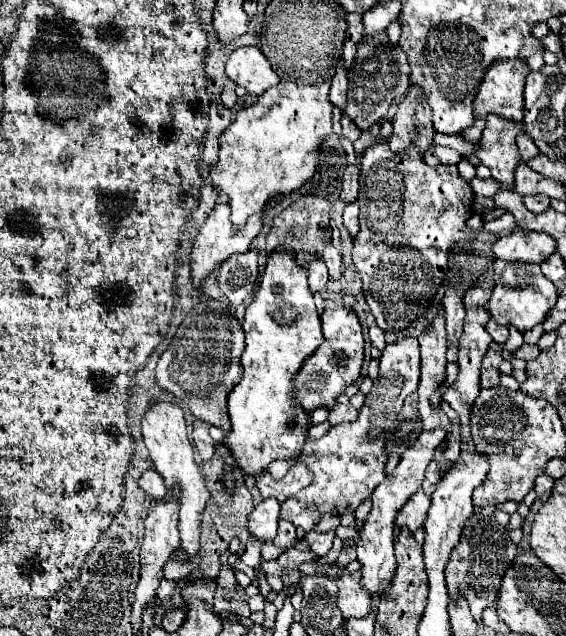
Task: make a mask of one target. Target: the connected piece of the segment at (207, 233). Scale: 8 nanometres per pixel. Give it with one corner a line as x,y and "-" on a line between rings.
223,197
223,199
219,199
219,203
215,205
215,209
211,211
211,215
205,219
205,223
203,223
203,227
201,227
201,231
199,231
199,235
195,237
195,245
193,245
193,251
191,251
191,277
193,277
193,285
201,291
201,287
203,287
203,283
205,283
205,279
217,269
217,267
221,267
221,263
225,261
225,259
229,259
231,255
235,255
235,253
245,253
245,251
249,251
249,245
251,245
251,241
257,237
257,233
261,231
261,215
263,213
259,213
259,215
253,215
253,217
249,217
247,219
247,225
239,231
239,229
233,229
233,225
231,225
231,221
229,221
229,213
231,213
231,209
229,209
229,203
227,203
227,199

